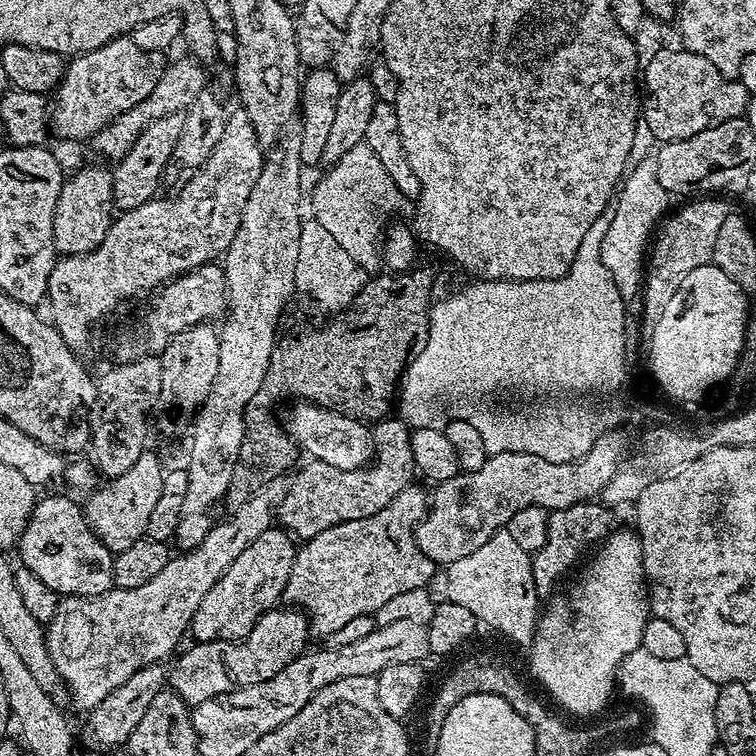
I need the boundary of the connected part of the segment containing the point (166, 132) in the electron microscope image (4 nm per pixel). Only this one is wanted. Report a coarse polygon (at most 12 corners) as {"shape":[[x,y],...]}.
{"shape":[[158,118],[111,169],[113,205],[129,212],[157,195],[182,131]]}

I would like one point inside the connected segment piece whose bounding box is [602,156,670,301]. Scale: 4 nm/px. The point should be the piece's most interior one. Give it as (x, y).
(639, 204)

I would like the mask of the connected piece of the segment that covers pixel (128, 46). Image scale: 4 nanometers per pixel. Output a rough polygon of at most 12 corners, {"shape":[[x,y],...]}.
{"shape":[[130,38],[71,57],[51,135],[91,141],[164,73]]}

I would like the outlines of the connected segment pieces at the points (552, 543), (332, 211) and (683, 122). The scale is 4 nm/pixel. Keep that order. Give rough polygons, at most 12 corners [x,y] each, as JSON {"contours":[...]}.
{"contours":[[[599,502],[548,512],[531,557],[545,594],[613,527]],[[363,142],[327,165],[311,215],[357,269],[405,203]],[[662,46],[642,68],[642,122],[669,144],[747,113],[702,54]]]}

